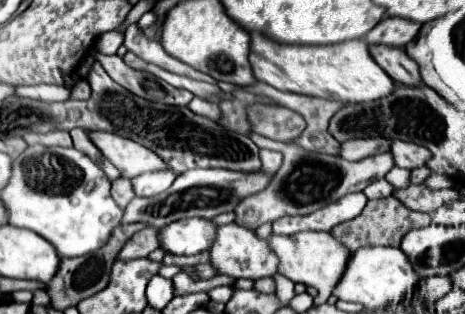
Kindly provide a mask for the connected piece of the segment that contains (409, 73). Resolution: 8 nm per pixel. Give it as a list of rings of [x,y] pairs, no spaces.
[[[370,46],[372,58],[376,58],[378,66],[382,66],[384,72],[388,72],[394,82],[400,82],[404,86],[422,86],[422,76],[418,64],[406,54],[404,48],[392,48],[392,46]]]

